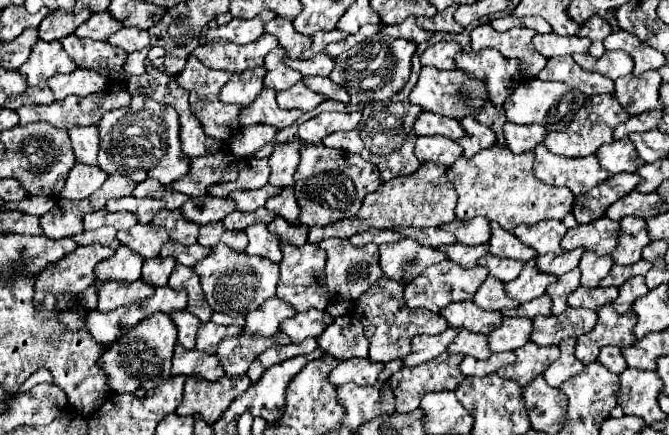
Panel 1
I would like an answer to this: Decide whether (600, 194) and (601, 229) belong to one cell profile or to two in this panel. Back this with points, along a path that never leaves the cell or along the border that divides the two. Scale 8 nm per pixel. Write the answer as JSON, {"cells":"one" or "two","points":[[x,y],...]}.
{"cells":"two","points":[[578,224],[591,224],[592,222],[595,222],[596,220],[605,217]]}

